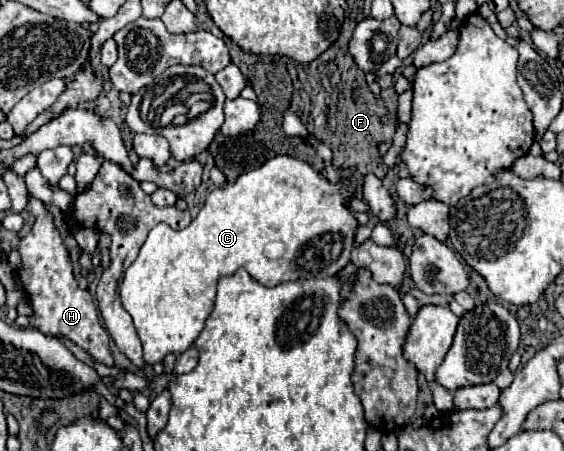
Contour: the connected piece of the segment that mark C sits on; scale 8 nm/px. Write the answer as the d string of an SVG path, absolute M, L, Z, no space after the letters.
M278 155L264 165L242 173L232 185L216 187L186 229L174 231L166 223L156 225L120 283L120 299L134 319L136 333L144 347L144 361L154 365L168 353L180 355L192 347L214 309L218 281L234 275L240 267L246 267L246 271L266 287L296 279L336 275L346 263L350 263L350 251L356 239L358 221L350 207L354 197L356 187L348 177L340 177L332 183L306 161Z

